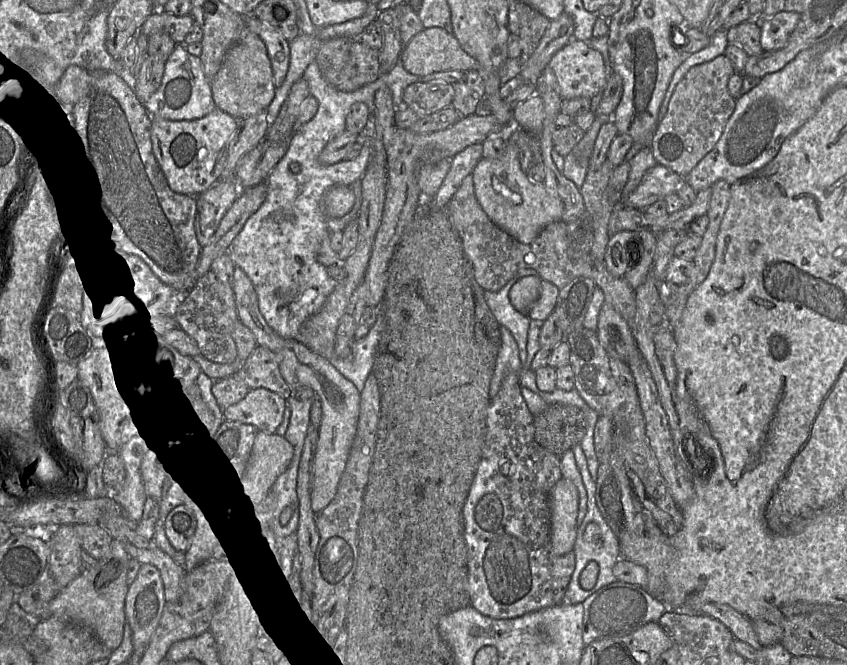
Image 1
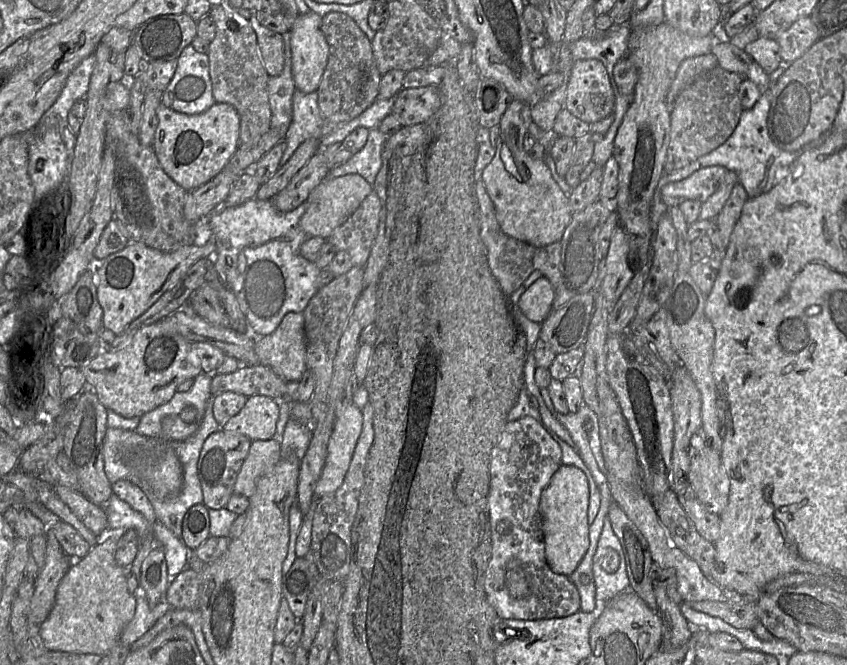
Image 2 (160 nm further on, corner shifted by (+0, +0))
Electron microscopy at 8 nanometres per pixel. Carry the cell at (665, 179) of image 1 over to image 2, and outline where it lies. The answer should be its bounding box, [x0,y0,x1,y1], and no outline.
[660,166,728,207]

